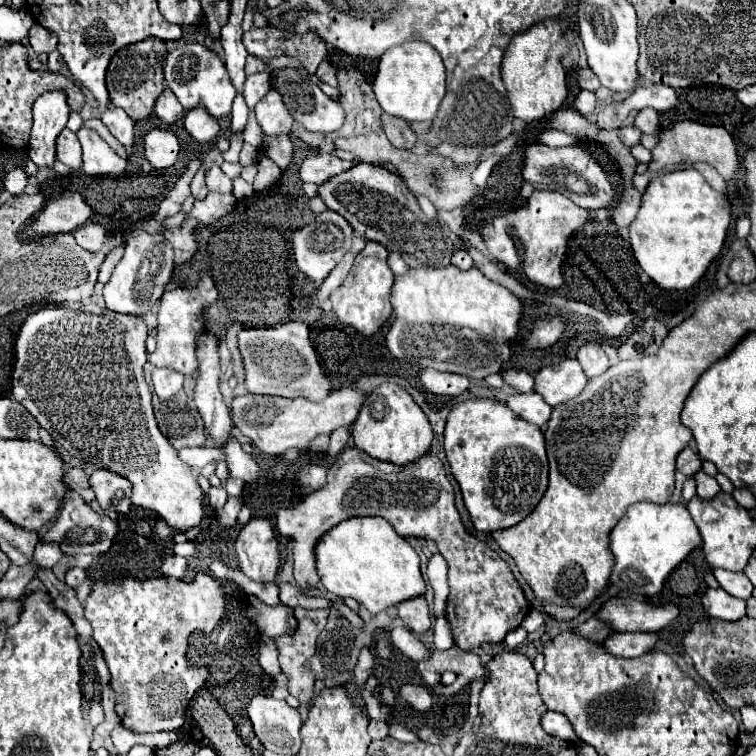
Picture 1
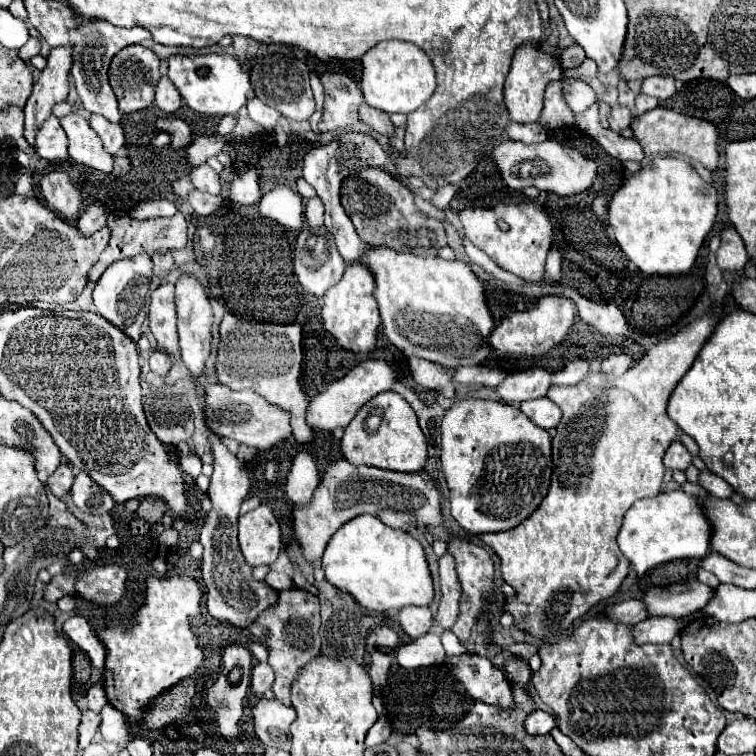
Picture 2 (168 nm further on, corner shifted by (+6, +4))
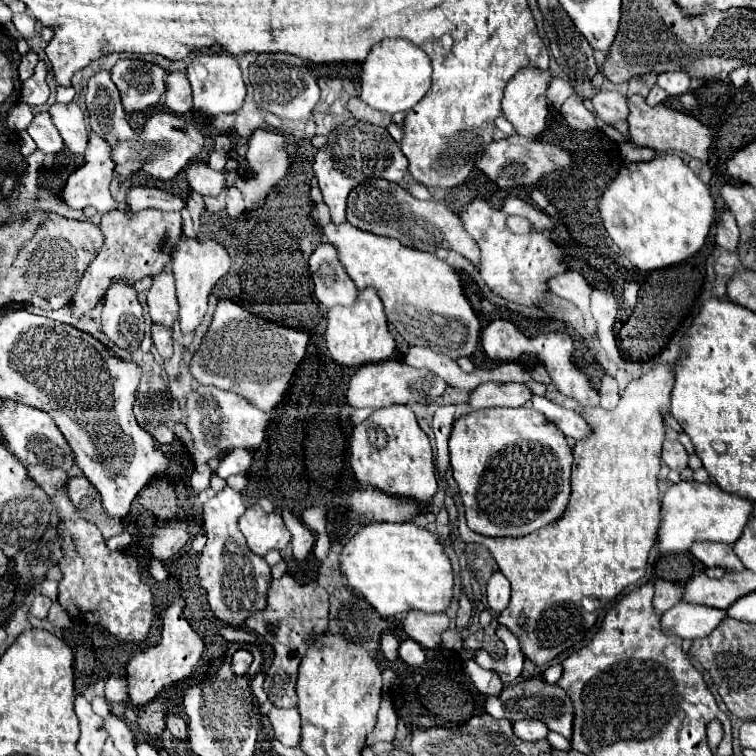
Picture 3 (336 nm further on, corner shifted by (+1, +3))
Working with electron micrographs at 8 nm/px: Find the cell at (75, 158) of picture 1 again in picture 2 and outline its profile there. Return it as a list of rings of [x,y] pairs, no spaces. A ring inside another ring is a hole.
[[[50,115],[46,123],[40,127],[36,135],[36,153],[48,161],[64,161],[68,159],[68,139],[58,121],[58,117]]]

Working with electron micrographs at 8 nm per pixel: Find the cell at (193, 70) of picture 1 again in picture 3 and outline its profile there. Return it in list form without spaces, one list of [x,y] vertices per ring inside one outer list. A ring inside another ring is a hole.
[[[211,54],[211,56],[197,56],[187,66],[187,78],[193,86],[193,102],[195,110],[207,116],[223,114],[223,112],[237,112],[245,100],[245,84],[243,74],[233,56],[227,54]]]

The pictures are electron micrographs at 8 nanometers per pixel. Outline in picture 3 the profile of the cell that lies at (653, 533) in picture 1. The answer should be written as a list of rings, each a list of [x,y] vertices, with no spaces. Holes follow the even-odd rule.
[[[679,482],[673,484],[663,498],[661,508],[661,526],[657,536],[657,546],[661,554],[669,552],[687,552],[695,542],[711,541],[724,544],[735,544],[751,514],[751,500],[737,494],[721,492],[715,482]],[[709,488],[709,492],[707,492]],[[713,488],[713,492],[711,492]],[[705,520],[705,524],[703,524]]]

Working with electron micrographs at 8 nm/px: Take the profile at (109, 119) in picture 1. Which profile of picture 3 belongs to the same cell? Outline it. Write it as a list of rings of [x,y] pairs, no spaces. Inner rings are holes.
[[[89,132],[89,142],[87,142],[87,150],[85,150],[85,160],[83,164],[67,178],[65,188],[57,194],[57,200],[67,204],[73,210],[83,210],[87,206],[93,206],[95,210],[99,210],[101,214],[111,212],[117,208],[115,200],[109,194],[109,184],[113,180],[113,164],[111,164],[111,156],[109,156],[107,142],[99,136],[95,136],[93,132]]]

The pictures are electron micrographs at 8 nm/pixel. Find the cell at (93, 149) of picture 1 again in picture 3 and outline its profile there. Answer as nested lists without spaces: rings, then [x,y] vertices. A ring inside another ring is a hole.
[[[55,102],[53,106],[49,106],[49,114],[65,146],[75,154],[83,154],[87,146],[87,132],[85,132],[83,112],[77,106],[77,102],[69,102],[69,104]]]

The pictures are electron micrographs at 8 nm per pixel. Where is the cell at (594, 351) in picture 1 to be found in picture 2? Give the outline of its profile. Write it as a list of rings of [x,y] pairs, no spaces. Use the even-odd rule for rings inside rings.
[[[574,359],[572,363],[568,363],[562,371],[553,373],[553,385],[576,385],[578,381],[582,381],[590,371],[590,359]]]

